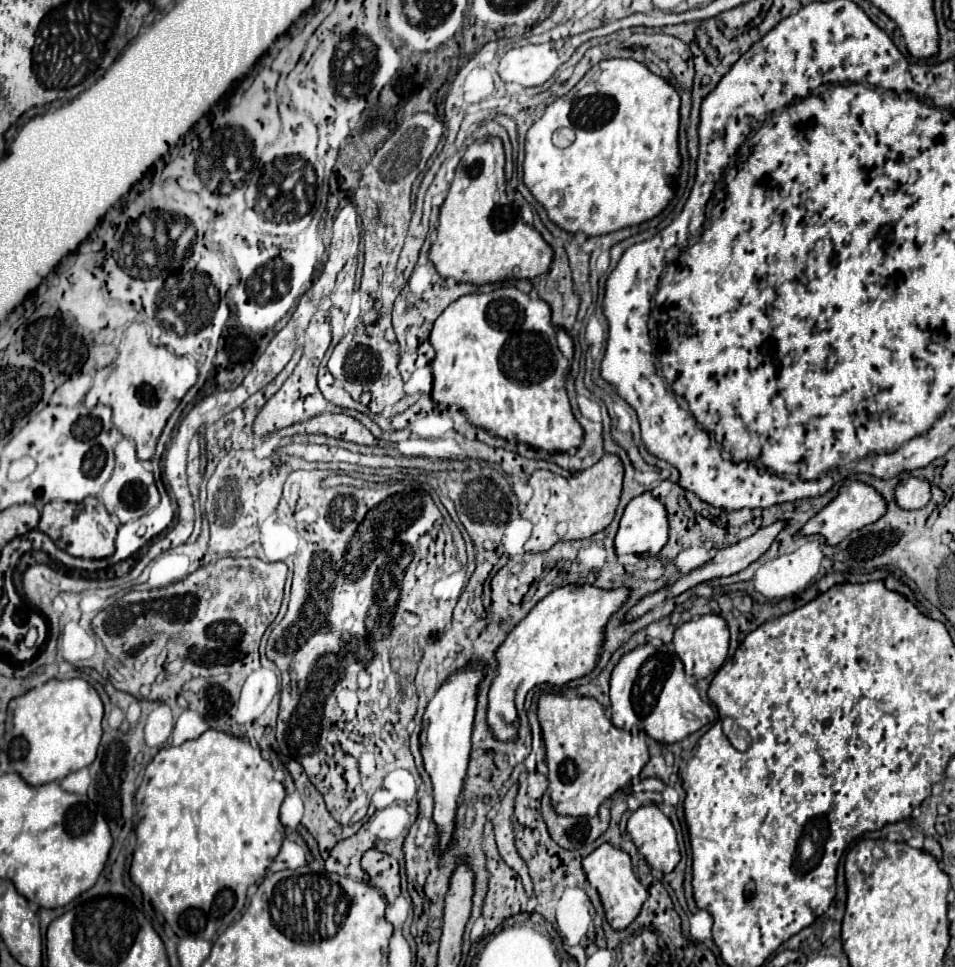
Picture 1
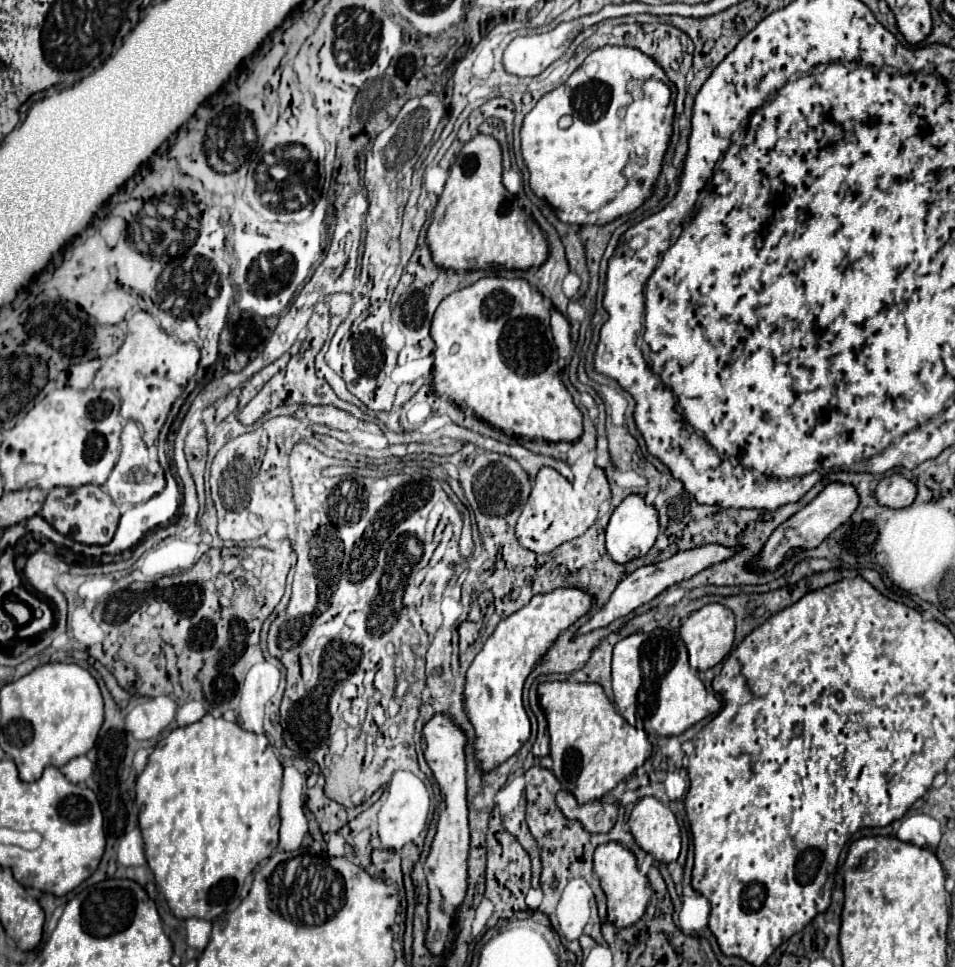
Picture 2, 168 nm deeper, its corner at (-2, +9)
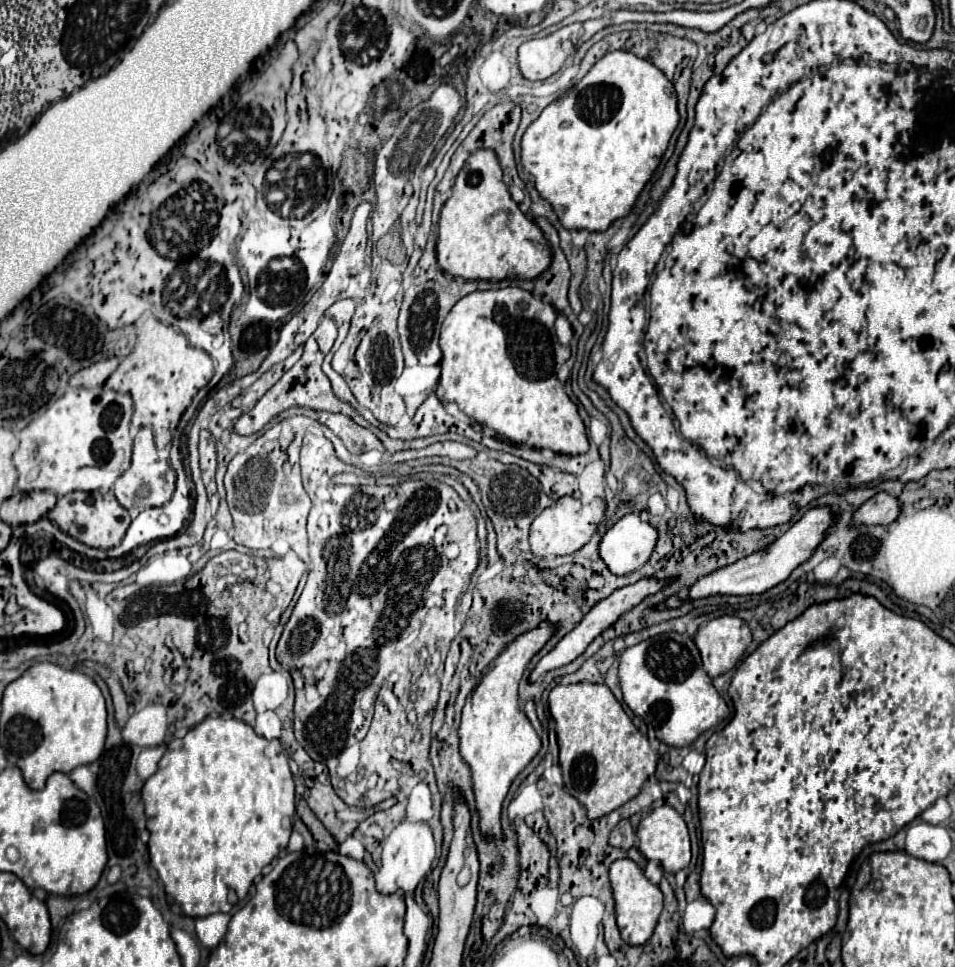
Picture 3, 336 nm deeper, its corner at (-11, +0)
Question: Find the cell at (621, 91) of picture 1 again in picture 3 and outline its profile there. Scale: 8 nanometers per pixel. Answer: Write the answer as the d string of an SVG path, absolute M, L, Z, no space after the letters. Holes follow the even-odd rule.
M611 51L527 127L521 139L521 163L565 229L603 231L631 211L645 183L659 167L677 123L677 95L665 73L633 53Z

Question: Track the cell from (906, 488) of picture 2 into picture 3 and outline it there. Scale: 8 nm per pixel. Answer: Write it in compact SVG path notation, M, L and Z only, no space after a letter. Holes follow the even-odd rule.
M877 493L853 513L853 525L889 525L899 515L899 501L889 493Z

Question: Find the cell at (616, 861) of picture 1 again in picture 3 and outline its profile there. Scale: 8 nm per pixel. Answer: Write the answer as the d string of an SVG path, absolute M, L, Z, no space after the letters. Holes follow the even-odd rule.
M619 859L611 865L611 885L613 885L613 897L615 897L615 913L617 913L617 925L621 931L621 937L629 945L643 945L653 935L653 929L659 921L661 909L663 909L663 893L657 885L653 885L643 871L633 863L631 859Z

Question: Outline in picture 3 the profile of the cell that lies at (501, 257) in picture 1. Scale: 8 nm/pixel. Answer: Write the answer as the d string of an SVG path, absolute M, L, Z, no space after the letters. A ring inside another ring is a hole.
M479 149L479 153L469 155L459 171L453 195L441 209L437 259L439 267L455 277L485 281L503 281L507 277L535 279L549 267L549 243L543 231L511 199L495 151Z

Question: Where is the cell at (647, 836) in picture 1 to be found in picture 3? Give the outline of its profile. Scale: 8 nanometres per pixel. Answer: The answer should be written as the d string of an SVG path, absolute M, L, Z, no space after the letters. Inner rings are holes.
M663 805L663 807L647 813L637 827L637 837L639 837L639 851L647 859L659 861L663 871L667 871L667 873L677 873L677 871L685 869L691 861L691 843L687 825L685 825L683 817L669 805Z

